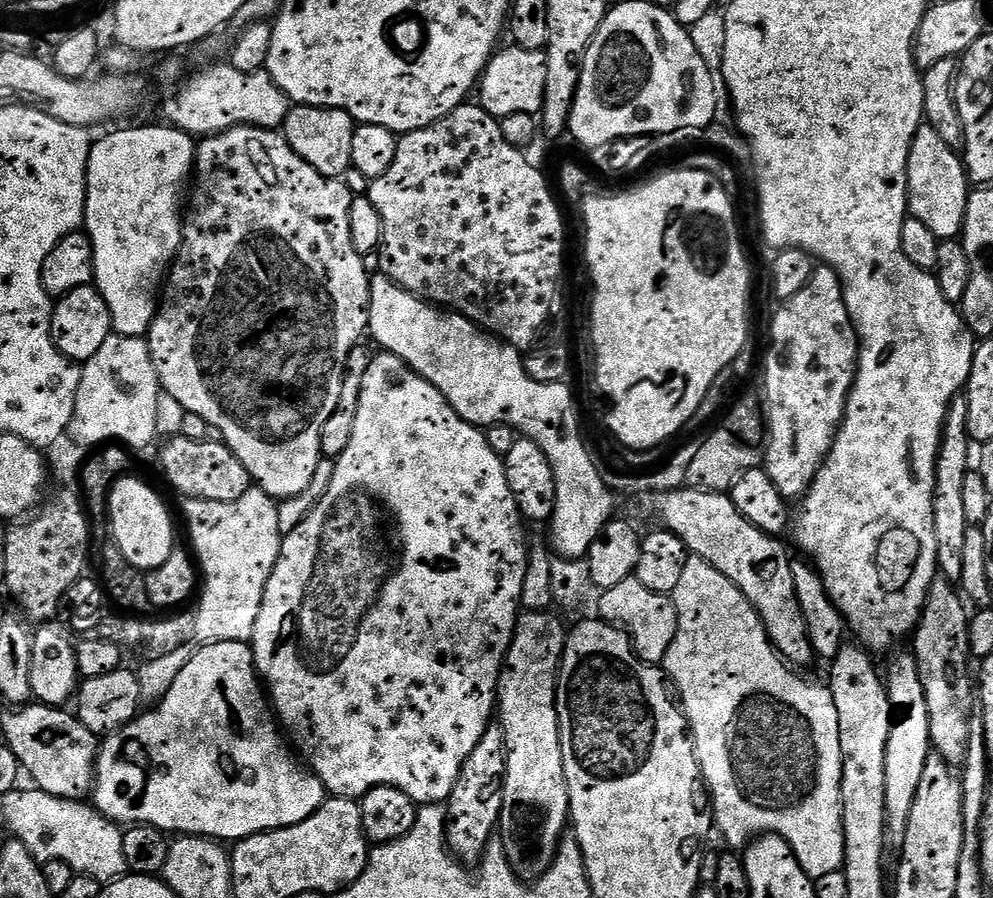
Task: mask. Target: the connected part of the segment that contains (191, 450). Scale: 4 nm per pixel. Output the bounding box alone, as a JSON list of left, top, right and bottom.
[160,435,253,502]

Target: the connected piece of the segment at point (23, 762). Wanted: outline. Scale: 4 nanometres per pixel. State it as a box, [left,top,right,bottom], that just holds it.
[3,702,98,801]

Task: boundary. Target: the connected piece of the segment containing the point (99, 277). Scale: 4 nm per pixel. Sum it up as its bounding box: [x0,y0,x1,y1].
[84,126,197,337]

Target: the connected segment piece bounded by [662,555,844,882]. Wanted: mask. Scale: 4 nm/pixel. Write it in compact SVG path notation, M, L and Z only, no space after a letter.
M689 555L686 571L678 586L670 594L678 610L678 630L670 650L666 654L662 665L665 673L670 677L675 691L678 693L679 703L688 717L688 726L692 733L692 742L696 745L696 761L700 764L700 775L710 793L710 807L714 817L715 827L724 835L727 847L740 850L753 838L761 834L781 836L792 847L792 852L798 858L802 870L814 882L822 878L822 874L834 874L844 866L844 827L842 826L842 742L838 736L838 710L834 710L832 692L823 683L815 684L812 680L803 680L795 676L793 669L782 659L775 645L768 639L768 632L756 612L755 606L738 590L736 584L730 582L710 562L701 556Z

